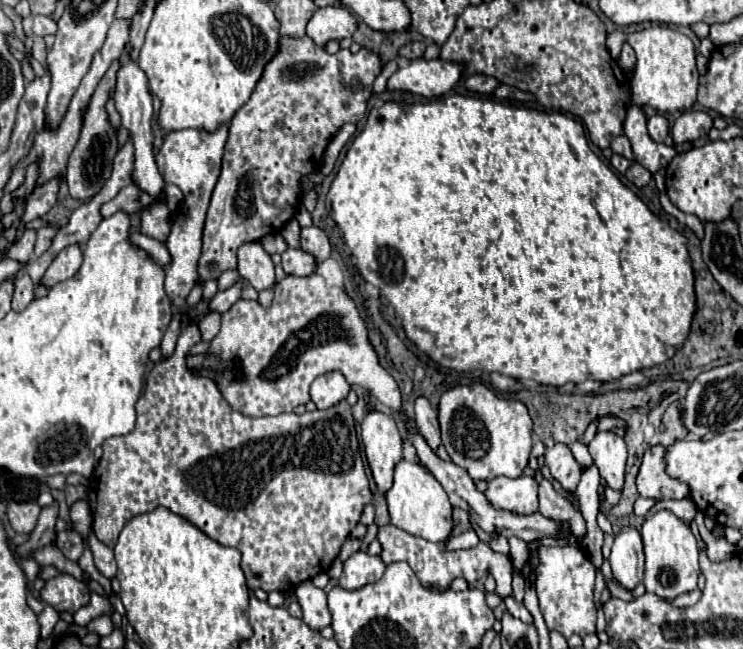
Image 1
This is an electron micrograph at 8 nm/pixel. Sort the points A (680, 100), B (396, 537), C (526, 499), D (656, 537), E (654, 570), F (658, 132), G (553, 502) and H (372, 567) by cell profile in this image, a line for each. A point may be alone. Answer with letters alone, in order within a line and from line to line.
A
B
C
D E
F
G
H

